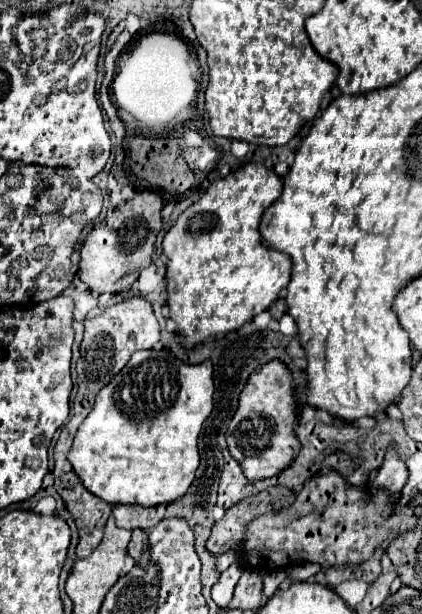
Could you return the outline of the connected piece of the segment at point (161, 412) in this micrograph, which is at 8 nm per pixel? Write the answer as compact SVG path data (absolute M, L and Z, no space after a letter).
M139 350L131 356L127 366L97 394L93 410L89 412L89 416L83 420L83 424L79 426L79 430L75 434L75 440L73 440L73 446L69 452L69 462L75 468L75 472L79 474L79 478L83 480L83 484L87 486L87 490L111 504L135 504L137 502L141 506L157 506L157 504L175 502L175 500L179 500L179 496L183 496L189 490L189 486L195 480L195 470L199 468L199 450L197 450L199 434L201 434L203 422L213 412L213 394L215 394L215 382L213 382L211 360L205 360L201 364L185 364L167 350Z

